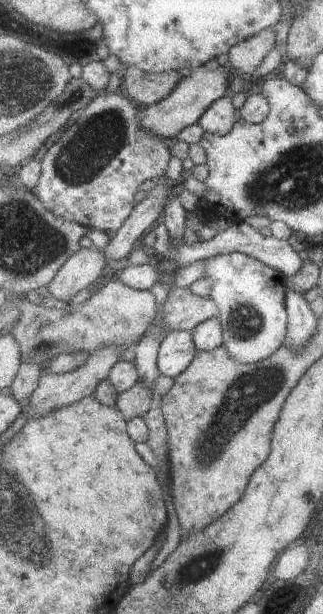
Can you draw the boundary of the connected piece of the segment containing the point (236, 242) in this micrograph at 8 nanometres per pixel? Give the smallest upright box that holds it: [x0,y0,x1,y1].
[153,222,303,277]

